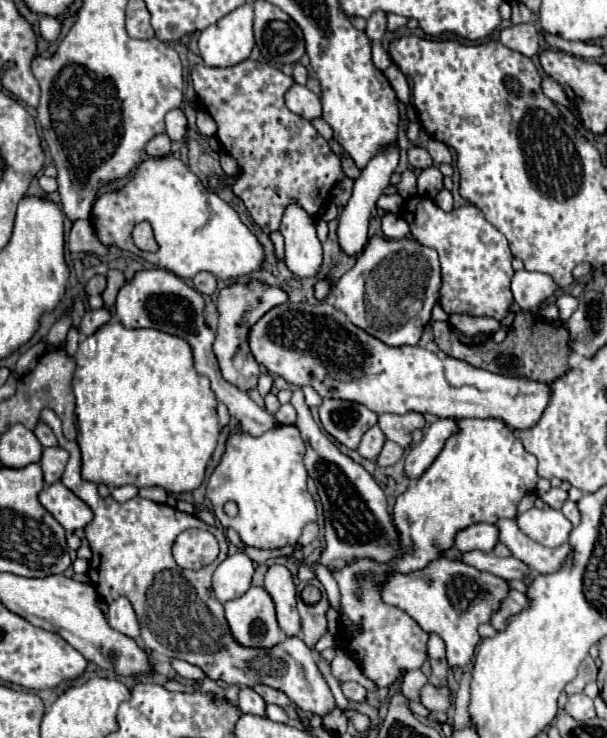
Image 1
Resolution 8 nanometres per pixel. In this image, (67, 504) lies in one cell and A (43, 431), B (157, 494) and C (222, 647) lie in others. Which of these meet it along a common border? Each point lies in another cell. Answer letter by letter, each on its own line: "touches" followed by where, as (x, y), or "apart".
A: apart
B: apart
C: touches (82, 500)

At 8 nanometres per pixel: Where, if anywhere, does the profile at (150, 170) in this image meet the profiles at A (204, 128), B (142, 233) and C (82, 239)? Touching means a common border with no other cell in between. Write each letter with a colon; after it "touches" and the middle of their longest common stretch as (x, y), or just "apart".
A: apart
B: touches (152, 231)
C: touches (98, 237)

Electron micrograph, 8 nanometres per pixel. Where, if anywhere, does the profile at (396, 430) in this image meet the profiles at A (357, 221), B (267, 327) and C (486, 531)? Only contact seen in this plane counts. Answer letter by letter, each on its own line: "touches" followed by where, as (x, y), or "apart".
A: apart
B: touches (402, 413)
C: apart

